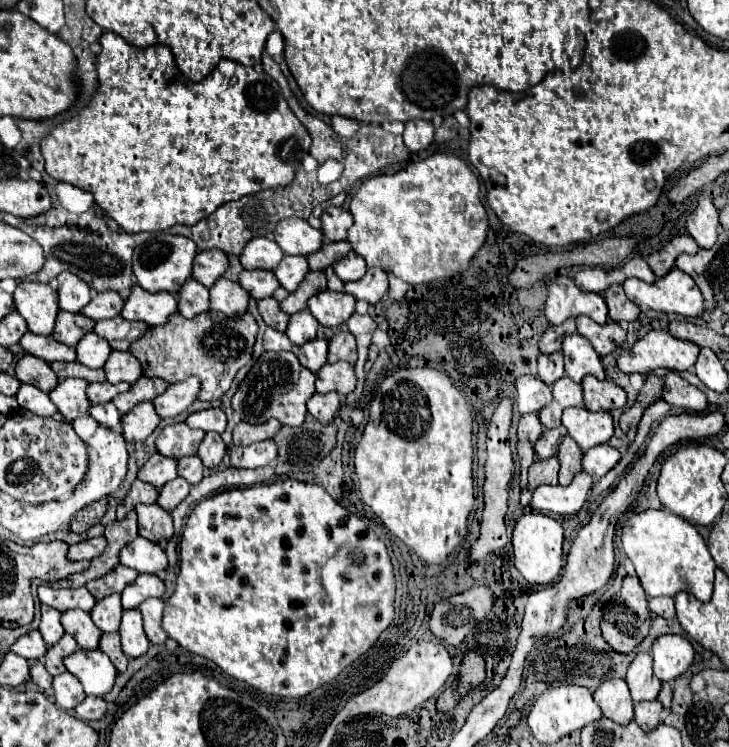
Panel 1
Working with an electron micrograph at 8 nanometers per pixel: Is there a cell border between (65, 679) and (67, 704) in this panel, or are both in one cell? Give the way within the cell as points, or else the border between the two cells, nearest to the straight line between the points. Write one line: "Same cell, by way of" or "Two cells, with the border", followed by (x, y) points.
Same cell, by way of (58, 685)

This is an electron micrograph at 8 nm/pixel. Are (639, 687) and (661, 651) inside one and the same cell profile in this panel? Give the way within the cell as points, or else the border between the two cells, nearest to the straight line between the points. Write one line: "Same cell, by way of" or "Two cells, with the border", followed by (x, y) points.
Two cells, with the border (651, 653), (653, 658), (654, 674), (656, 674), (656, 676), (663, 683)

